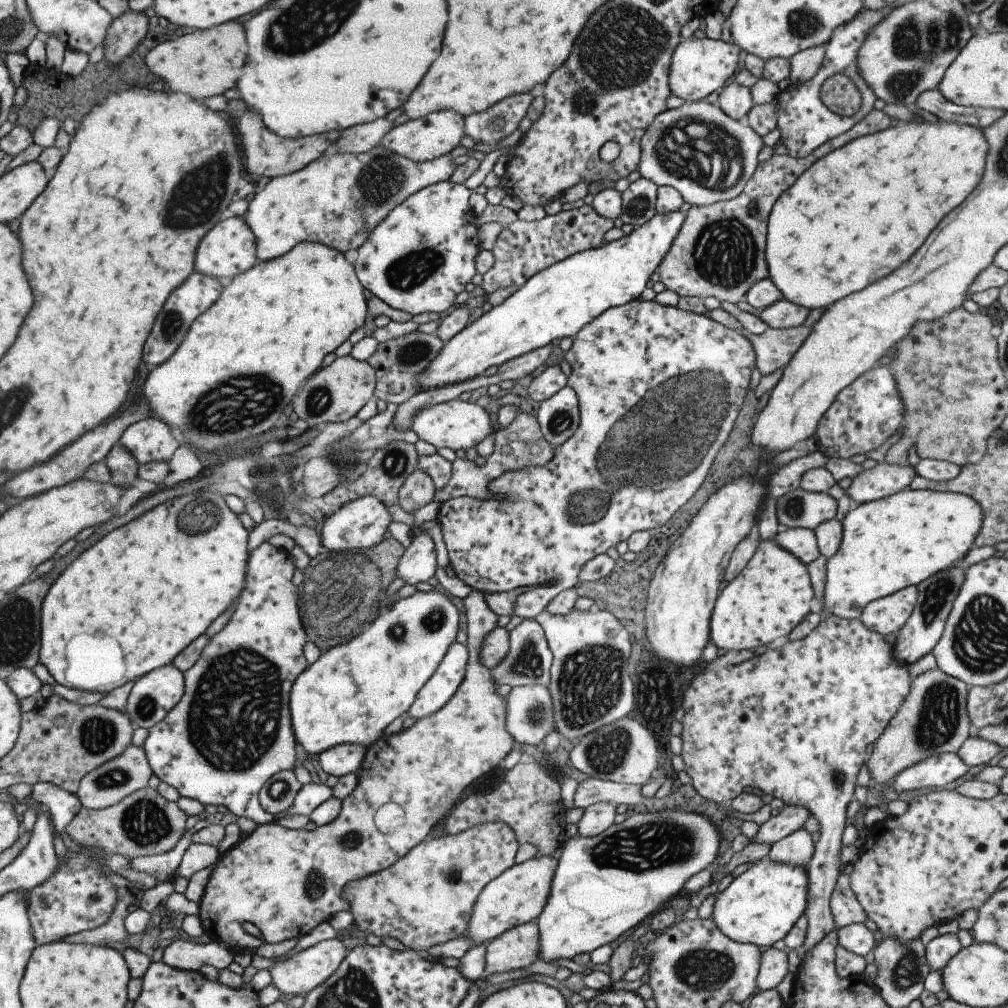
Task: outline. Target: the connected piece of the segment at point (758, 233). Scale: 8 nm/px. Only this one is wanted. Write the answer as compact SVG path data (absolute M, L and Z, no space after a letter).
M871 109L847 132L826 140L803 158L773 154L767 160L758 162L751 178L735 198L715 202L711 206L690 206L667 254L659 262L659 282L665 290L671 290L679 297L703 299L713 296L719 302L731 304L743 300L744 294L755 282L768 277L764 248L767 219L775 200L819 157L857 137L879 132L889 124L891 120L887 114Z

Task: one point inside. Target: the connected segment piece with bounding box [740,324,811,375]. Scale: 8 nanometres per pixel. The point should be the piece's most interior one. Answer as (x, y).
(773, 348)

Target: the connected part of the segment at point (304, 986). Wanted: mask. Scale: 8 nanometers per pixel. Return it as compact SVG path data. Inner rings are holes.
M336 937L319 941L316 944L294 953L289 958L275 961L268 970L271 983L281 994L305 995L309 990L319 986L326 978L329 978L343 958L345 958L345 948L341 940Z

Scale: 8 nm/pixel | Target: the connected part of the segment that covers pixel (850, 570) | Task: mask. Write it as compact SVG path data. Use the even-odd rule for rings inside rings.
M907 487L903 488L903 490L899 490L899 492L895 492L895 494L892 494L891 496L885 496L885 498L879 500L871 500L871 502L865 502L865 504L852 505L849 512L841 521L842 535L839 548L831 558L826 560L823 604L825 604L827 612L833 616L841 617L842 619L859 619L861 611L865 608L865 605L868 602L893 594L906 586L916 586L916 584L919 584L919 582L925 580L925 578L929 578L931 574L938 573L940 570L947 570L947 568L951 568L951 566L955 564L962 564L962 559L965 554L967 554L967 551L973 548L973 540L975 540L975 537L981 528L982 520L983 516L979 504L977 504L971 496L965 496L965 494L959 494L957 492L919 490Z

